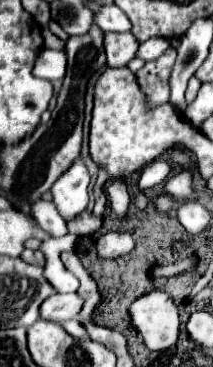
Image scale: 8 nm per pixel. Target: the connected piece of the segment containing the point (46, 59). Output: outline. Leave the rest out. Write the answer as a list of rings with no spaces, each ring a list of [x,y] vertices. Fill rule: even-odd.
[[[42,49],[38,53],[38,59],[34,63],[34,75],[40,79],[56,81],[62,79],[66,71],[66,55],[62,51],[52,51],[52,49]]]

